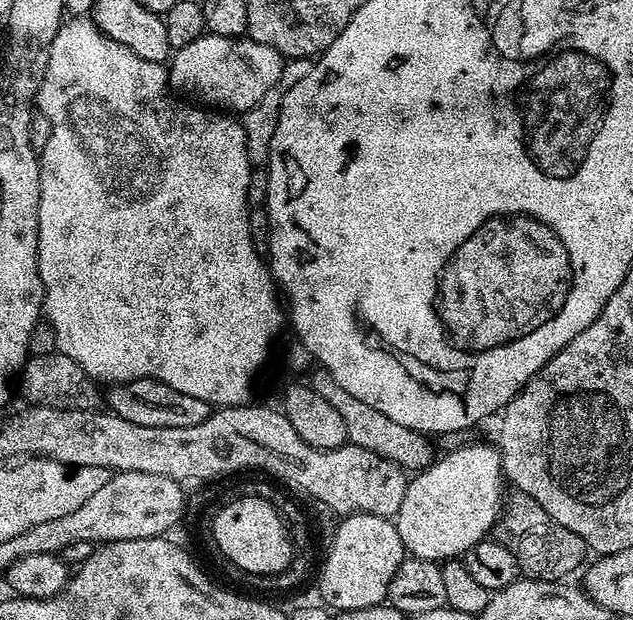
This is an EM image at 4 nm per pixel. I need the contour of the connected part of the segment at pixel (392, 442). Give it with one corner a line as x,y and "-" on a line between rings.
316,370
310,379
310,387
318,390
318,394
322,394
322,398
326,398
326,402
330,402
338,414
342,414
342,422
346,422
348,443
362,446
362,450
370,450
370,454
378,454
394,462
409,474
421,472
423,468
432,465
434,444
425,433
410,430
399,422
394,422
394,418
386,418
382,410
374,410
374,406
362,402
362,398
354,398
354,394
342,390
342,386
338,386
338,382
334,382
334,378
323,370

